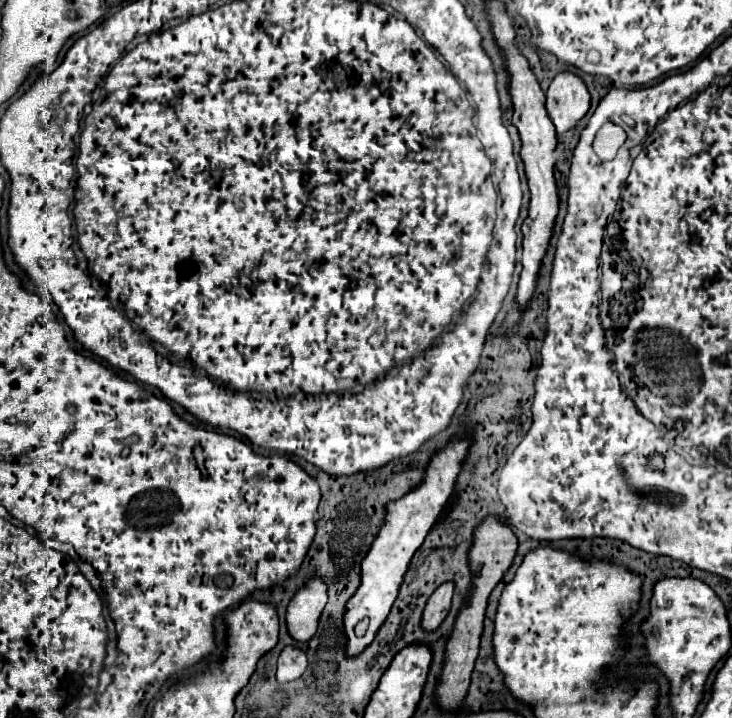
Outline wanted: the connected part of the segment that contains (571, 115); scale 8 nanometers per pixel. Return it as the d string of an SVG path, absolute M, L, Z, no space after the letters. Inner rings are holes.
M561 72L551 80L547 90L547 112L553 120L557 134L567 132L577 126L577 122L587 114L591 96L585 82L573 72Z

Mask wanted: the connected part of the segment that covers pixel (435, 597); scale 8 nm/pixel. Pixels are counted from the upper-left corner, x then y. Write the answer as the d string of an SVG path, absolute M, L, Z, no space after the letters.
M451 582L441 584L431 594L431 598L427 600L427 606L423 610L423 618L421 618L421 624L427 632L433 632L441 626L441 622L445 620L449 608L451 608L451 596L453 596L453 584Z

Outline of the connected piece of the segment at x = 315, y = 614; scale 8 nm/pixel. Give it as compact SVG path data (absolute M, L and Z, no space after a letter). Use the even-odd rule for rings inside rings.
M319 578L307 580L287 606L287 630L299 644L309 642L319 626L323 606L327 604L327 584Z

